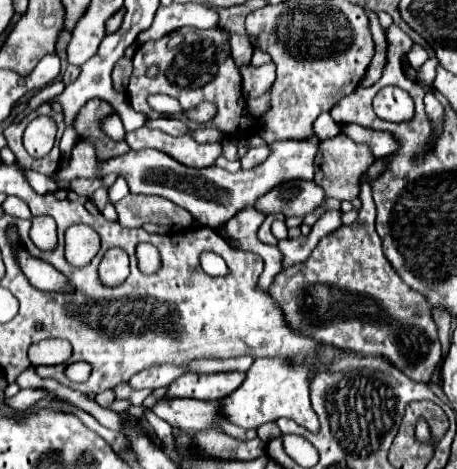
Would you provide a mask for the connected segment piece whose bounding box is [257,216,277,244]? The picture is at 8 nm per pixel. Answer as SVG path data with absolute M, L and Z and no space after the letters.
M267 216L267 220L261 224L261 228L259 228L259 232L257 232L259 240L265 242L265 244L277 244L275 236L271 234L271 224L273 224L273 216Z

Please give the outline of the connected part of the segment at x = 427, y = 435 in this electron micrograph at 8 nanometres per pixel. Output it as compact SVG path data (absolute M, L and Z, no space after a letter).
M419 418L415 428L415 436L419 442L426 443L431 440L431 433L424 418Z

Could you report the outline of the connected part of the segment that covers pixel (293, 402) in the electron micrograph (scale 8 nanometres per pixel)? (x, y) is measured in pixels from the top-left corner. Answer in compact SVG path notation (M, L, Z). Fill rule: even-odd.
M257 358L253 366L247 370L243 384L221 400L219 416L245 430L257 430L265 422L291 418L299 426L317 434L321 428L319 418L309 404L309 370L313 364L315 360L307 360L303 366L297 366L293 362L283 362L279 358L271 358L271 360Z

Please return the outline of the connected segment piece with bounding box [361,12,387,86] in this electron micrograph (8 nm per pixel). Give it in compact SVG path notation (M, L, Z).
M369 12L369 20L371 20L371 32L373 32L373 42L375 42L375 56L365 72L365 78L361 80L361 86L371 86L379 80L381 72L383 72L383 66L385 66L385 50L387 50L387 42L385 42L385 34L379 26L379 20L377 20L377 14L375 12Z

